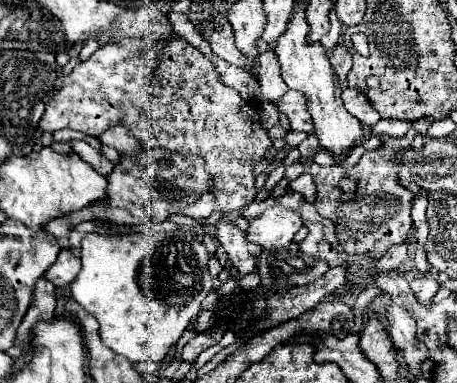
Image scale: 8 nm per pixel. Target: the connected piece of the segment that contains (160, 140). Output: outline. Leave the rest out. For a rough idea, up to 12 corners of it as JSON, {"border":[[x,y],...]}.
{"border":[[182,37],[102,45],[40,119],[200,155],[216,211],[256,197],[258,103]]}

